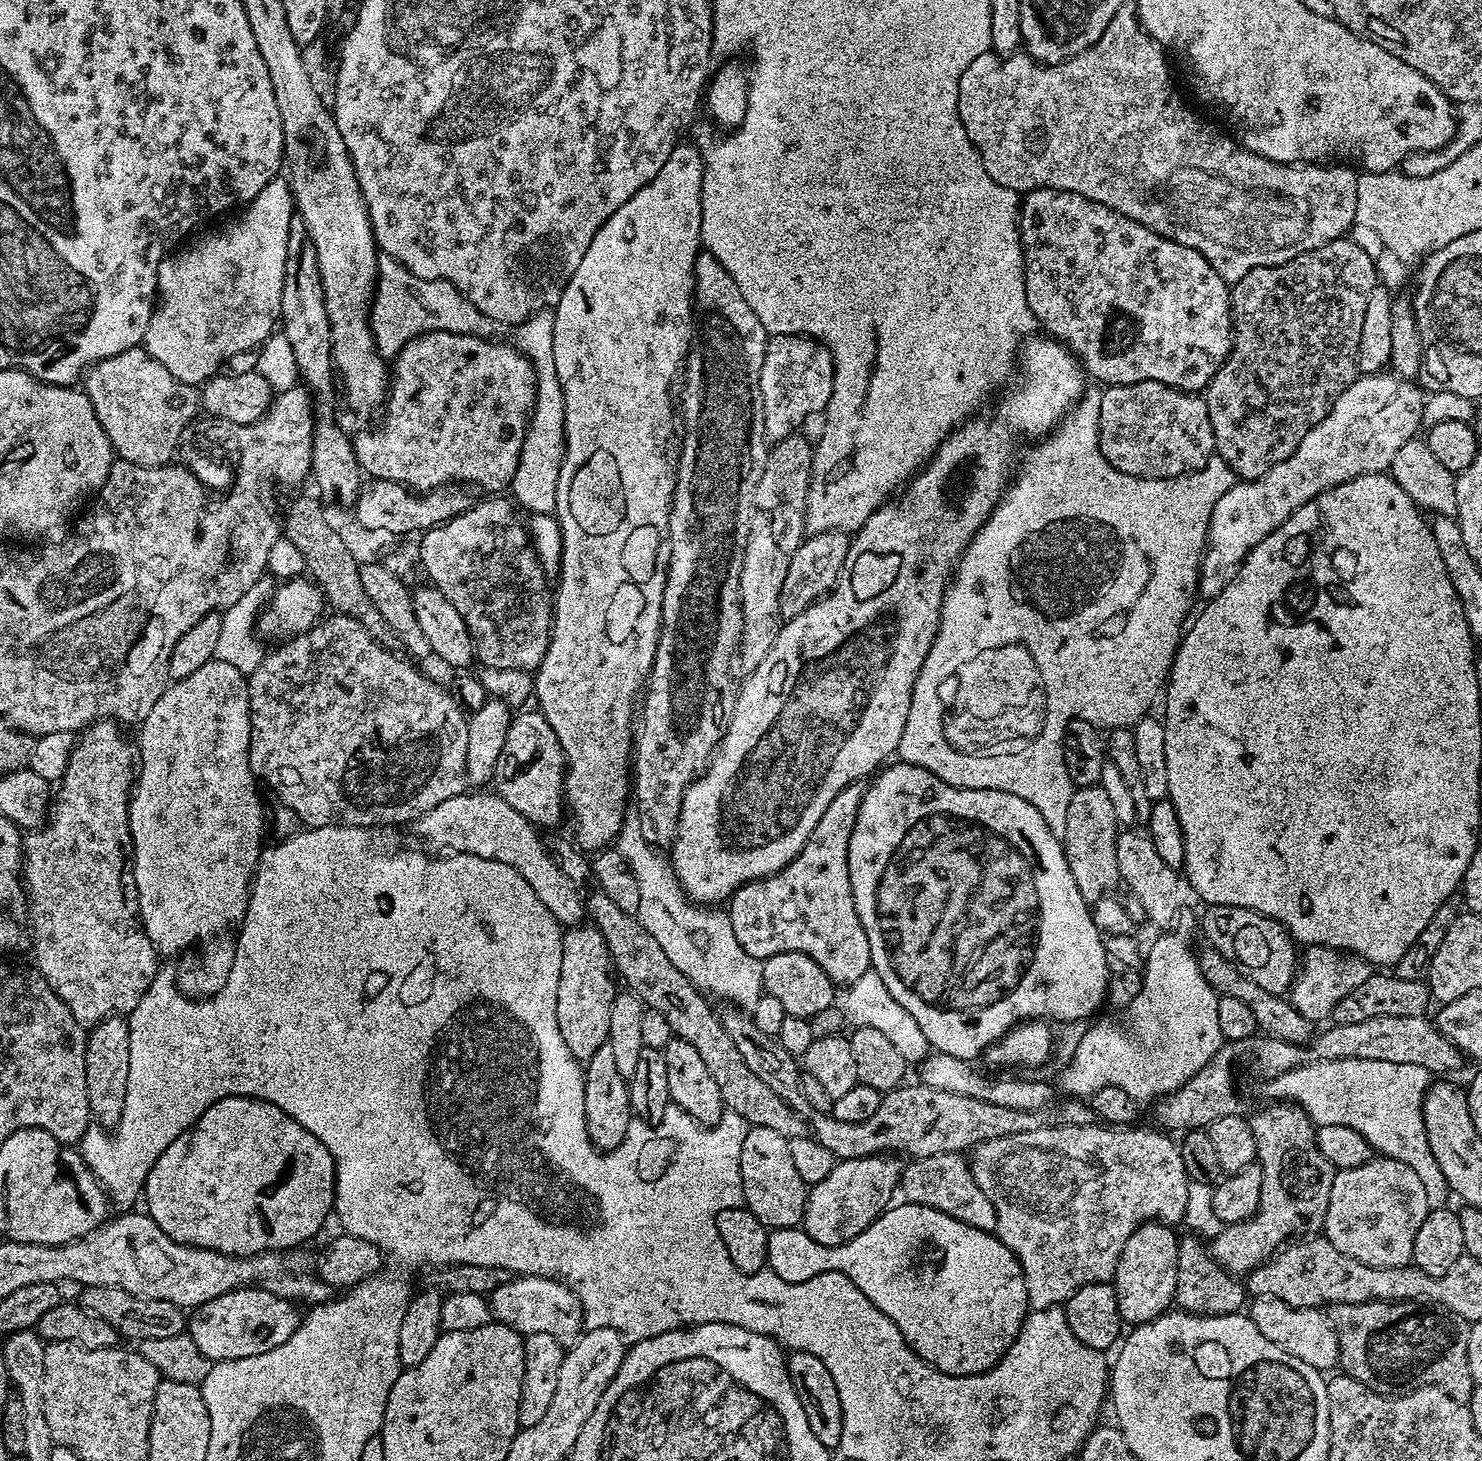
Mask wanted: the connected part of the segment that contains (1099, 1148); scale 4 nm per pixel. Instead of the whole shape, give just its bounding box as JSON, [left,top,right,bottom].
[970,1122,1190,1310]

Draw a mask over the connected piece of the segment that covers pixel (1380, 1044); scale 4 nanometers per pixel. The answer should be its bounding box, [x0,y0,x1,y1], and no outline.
[1311,1015,1462,1074]

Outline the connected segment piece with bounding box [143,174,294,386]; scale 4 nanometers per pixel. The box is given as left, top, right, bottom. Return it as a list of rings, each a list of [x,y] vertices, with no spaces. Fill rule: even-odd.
[[[278,174],[266,182],[266,186],[262,186],[256,197],[243,205],[239,212],[240,217],[233,224],[196,234],[201,236],[193,235],[180,246],[185,248],[177,247],[156,271],[156,297],[143,347],[153,360],[157,360],[184,386],[201,385],[221,371],[223,360],[251,348],[252,351],[259,349],[273,335],[278,320],[288,231],[294,219],[292,188],[287,179]]]

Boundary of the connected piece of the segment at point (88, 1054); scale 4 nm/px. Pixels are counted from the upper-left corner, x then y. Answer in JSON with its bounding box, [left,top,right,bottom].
[84,1016,128,1125]

